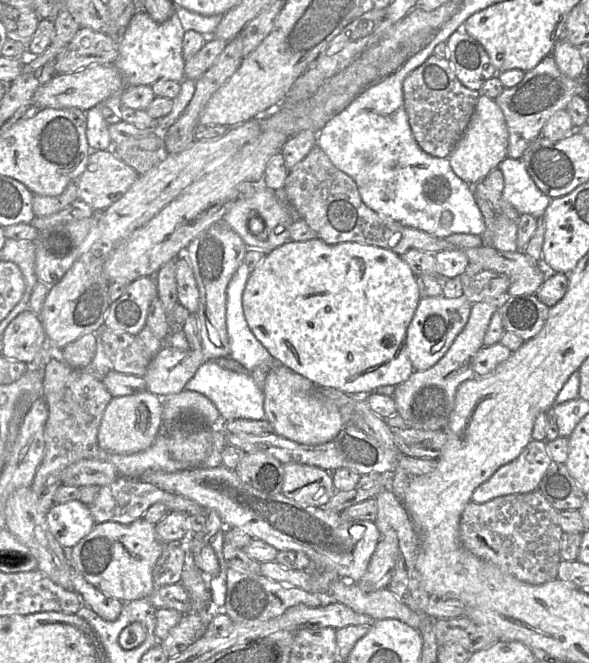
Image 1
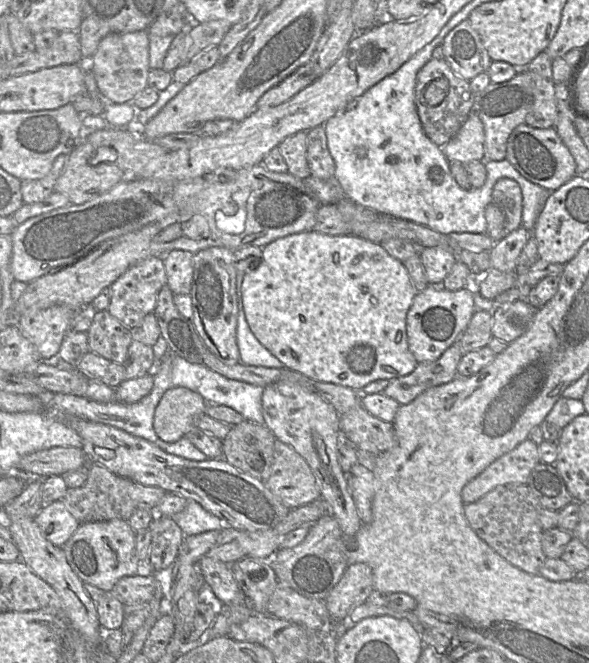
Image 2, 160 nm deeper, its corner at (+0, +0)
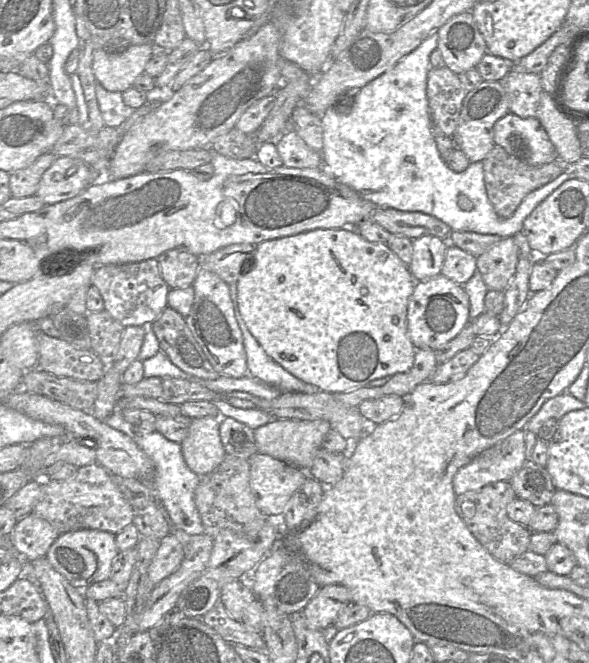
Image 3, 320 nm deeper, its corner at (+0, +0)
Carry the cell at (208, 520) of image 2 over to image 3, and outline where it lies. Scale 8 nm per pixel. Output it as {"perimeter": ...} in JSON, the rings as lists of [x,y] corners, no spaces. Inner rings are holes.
{"perimeter":[[[119,409],[115,410],[103,422],[133,439],[137,446],[153,461],[154,472],[151,484],[169,516],[171,525],[189,535],[204,534],[201,517],[194,501],[195,489],[200,476],[191,471],[185,463],[180,444],[168,440],[158,432],[149,433],[139,430],[124,419]]]}

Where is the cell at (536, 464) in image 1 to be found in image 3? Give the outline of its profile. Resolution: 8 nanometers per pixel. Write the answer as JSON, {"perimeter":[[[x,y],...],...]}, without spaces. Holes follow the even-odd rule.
{"perimeter":[[[516,431],[461,467],[453,477],[455,494],[477,490],[498,481],[509,481],[528,459],[525,432]]]}

